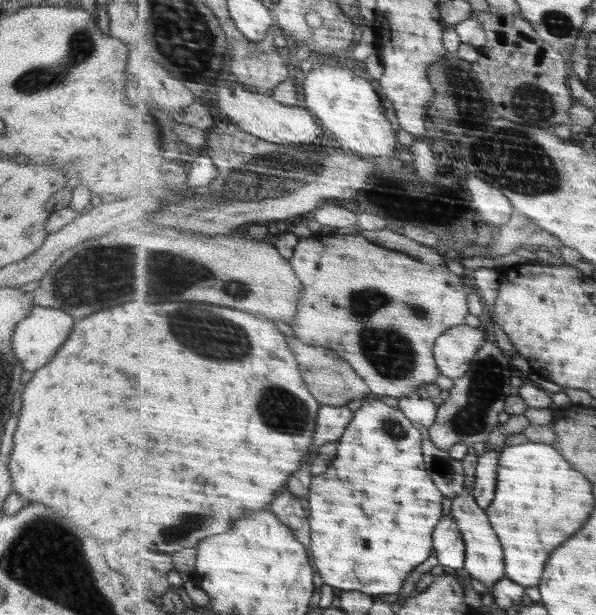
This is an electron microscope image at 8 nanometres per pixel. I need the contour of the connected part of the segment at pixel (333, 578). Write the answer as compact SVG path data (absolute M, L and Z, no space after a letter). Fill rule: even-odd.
M366 399L359 410L355 411L353 423L346 430L342 439L340 439L340 453L338 453L338 461L332 463L334 469L330 469L320 475L318 479L314 479L314 485L311 487L311 493L308 496L310 507L310 523L312 525L312 555L314 555L316 567L323 577L324 583L343 589L345 591L363 591L371 596L402 592L402 585L406 579L406 575L402 575L404 571L410 575L418 565L426 563L432 553L434 553L434 534L440 525L444 515L444 495L438 484L430 475L428 464L425 461L425 448L423 441L425 438L424 429L412 422L412 419L402 411L400 407L393 407L380 400ZM394 563L398 565L400 575L394 573Z

